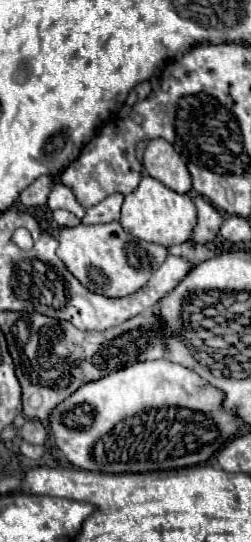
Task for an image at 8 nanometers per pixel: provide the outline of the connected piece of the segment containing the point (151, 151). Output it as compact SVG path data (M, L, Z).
M150 139L144 149L144 169L150 177L162 181L176 193L188 193L192 189L186 163L174 151L166 139Z

